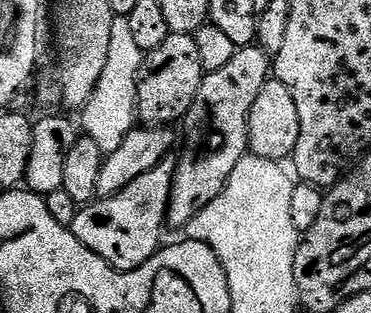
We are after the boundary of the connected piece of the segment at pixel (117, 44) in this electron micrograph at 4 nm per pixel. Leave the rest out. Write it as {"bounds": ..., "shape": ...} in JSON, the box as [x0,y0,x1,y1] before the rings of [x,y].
{"bounds":[81,16,144,156],"shape":[[[116,16],[113,20],[113,33],[109,35],[109,57],[105,60],[105,68],[101,72],[101,80],[97,80],[97,88],[93,88],[93,94],[89,96],[89,100],[81,107],[81,115],[83,114],[83,126],[81,122],[81,130],[86,137],[91,138],[96,142],[97,148],[101,148],[101,152],[104,156],[117,152],[117,148],[121,148],[121,144],[125,140],[127,133],[133,129],[137,122],[137,111],[135,109],[135,101],[139,99],[137,96],[137,76],[139,75],[139,69],[143,63],[144,51],[141,48],[137,48],[137,40],[133,37],[133,32],[129,29],[129,20],[126,16]]]}

